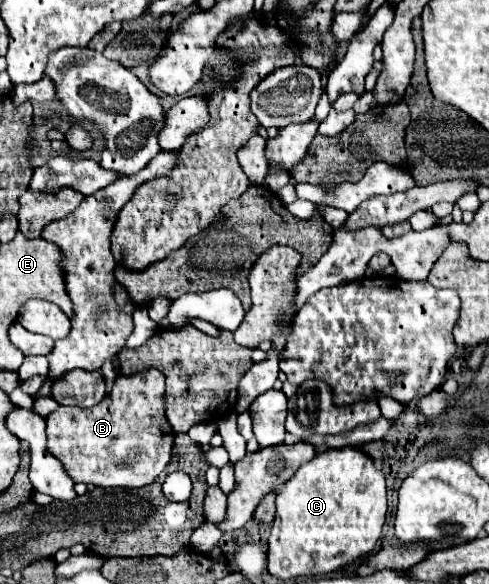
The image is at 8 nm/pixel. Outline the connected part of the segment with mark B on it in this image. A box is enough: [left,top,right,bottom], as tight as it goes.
[47,369,175,487]

